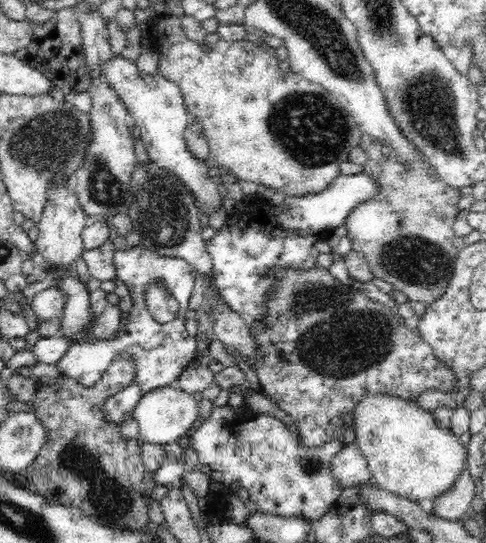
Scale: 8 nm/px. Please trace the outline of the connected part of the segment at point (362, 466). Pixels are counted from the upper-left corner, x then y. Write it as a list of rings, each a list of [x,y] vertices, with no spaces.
[[[344,444],[330,461],[330,470],[343,490],[356,485],[367,485],[372,473],[368,463],[356,444]]]

